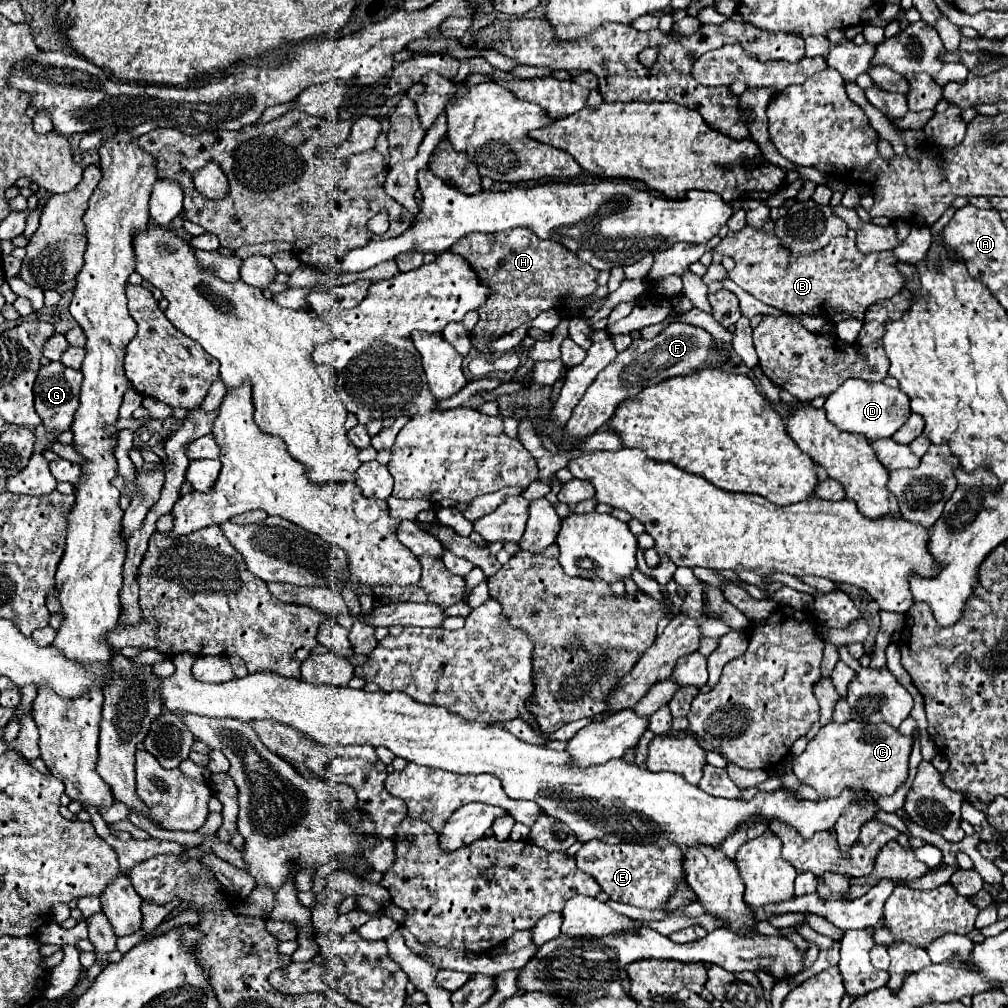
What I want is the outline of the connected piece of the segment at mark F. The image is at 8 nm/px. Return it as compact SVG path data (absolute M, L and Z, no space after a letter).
M682 322L668 324L652 340L644 340L644 338L634 340L626 350L618 352L616 360L610 362L588 386L584 398L578 402L578 406L572 412L572 418L564 426L564 434L574 442L584 440L612 418L620 402L636 396L642 388L658 384L672 376L686 376L696 372L706 362L712 346L714 346L714 338L708 330Z

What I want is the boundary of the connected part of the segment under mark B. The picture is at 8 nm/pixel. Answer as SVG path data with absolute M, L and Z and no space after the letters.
M770 220L764 230L756 230L752 226L738 232L730 230L712 250L712 253L734 258L736 266L728 276L764 304L796 316L804 312L820 316L822 310L822 314L832 322L840 322L844 318L864 320L864 312L870 304L892 298L892 294L896 294L904 284L904 276L896 270L896 256L890 250L862 254L856 250L854 240L842 236L830 240L826 248L814 254L792 256L778 244L772 226L774 220Z

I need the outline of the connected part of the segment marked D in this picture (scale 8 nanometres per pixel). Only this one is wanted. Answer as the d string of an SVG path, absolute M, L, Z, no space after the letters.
M846 380L836 392L826 398L824 404L824 410L832 424L836 424L840 430L862 434L868 440L892 436L908 420L906 408L910 408L910 398L900 388L888 388L882 382L866 380Z

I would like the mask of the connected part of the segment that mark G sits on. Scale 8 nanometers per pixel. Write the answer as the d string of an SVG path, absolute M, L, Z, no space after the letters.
M62 362L42 366L34 384L36 412L48 432L60 434L74 422L82 372L66 368Z

